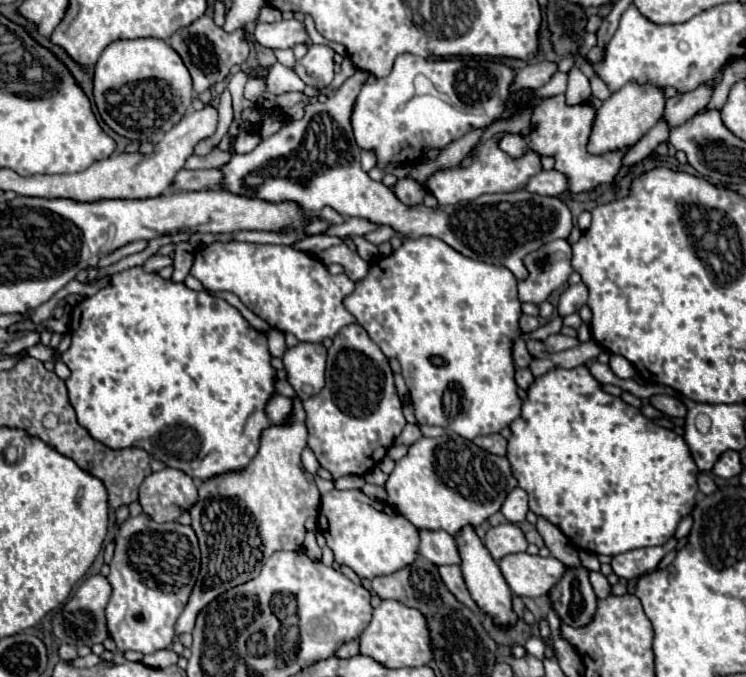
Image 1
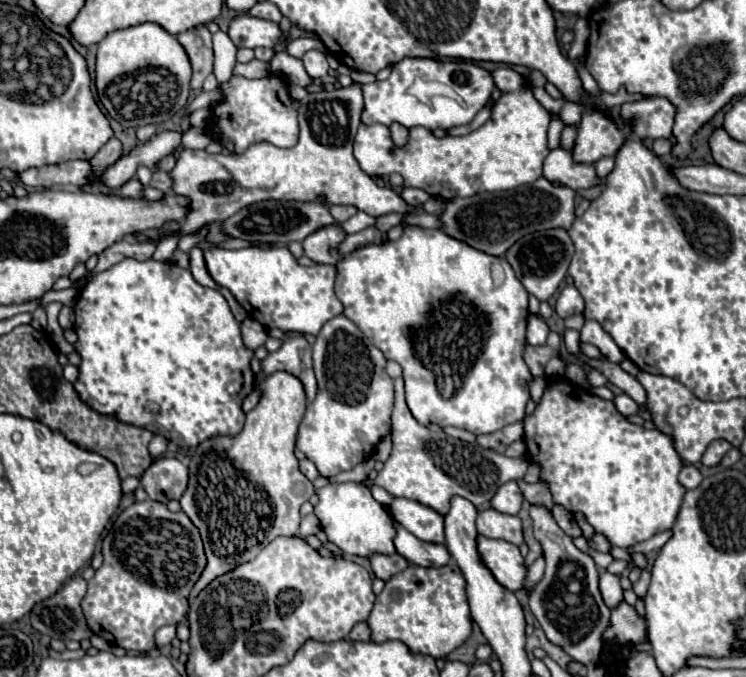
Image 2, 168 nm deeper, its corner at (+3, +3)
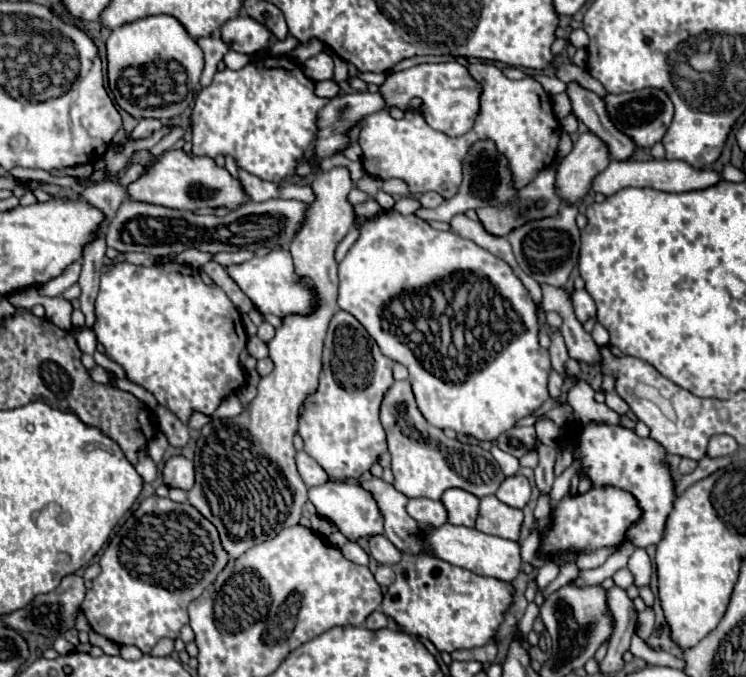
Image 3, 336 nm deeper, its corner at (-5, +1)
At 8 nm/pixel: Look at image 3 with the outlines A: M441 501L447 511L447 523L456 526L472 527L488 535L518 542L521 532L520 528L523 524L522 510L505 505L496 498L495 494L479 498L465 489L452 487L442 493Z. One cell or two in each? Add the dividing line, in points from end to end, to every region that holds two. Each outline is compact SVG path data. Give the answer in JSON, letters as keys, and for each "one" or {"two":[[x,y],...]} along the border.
{"A":{"two":[[480,498],[477,517],[474,521],[475,527]]}}

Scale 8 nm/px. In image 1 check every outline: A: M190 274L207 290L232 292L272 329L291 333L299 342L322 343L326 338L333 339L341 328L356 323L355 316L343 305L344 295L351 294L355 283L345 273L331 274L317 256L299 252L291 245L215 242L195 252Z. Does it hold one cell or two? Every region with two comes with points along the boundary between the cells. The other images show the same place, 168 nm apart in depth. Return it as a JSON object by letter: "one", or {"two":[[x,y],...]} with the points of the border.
{"A":"one"}

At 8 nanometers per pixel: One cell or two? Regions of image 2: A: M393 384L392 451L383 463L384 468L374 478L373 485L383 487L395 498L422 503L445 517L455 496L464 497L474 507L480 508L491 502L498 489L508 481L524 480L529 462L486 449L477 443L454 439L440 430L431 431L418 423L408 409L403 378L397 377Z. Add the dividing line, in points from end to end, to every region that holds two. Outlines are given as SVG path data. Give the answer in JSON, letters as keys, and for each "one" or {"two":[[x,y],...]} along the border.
{"A":"one"}

